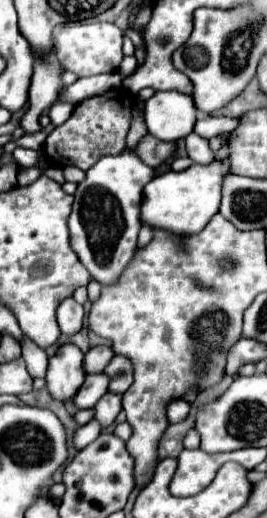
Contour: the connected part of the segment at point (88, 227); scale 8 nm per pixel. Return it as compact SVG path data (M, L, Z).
M137 98L125 150L117 156L103 156L95 166L91 166L85 172L85 180L77 186L75 192L73 212L69 216L71 248L89 270L91 278L103 286L111 286L121 278L123 270L131 264L137 250L143 188L147 182L151 182L151 178L155 178L155 168L147 166L135 154L135 148L145 134L145 100Z

